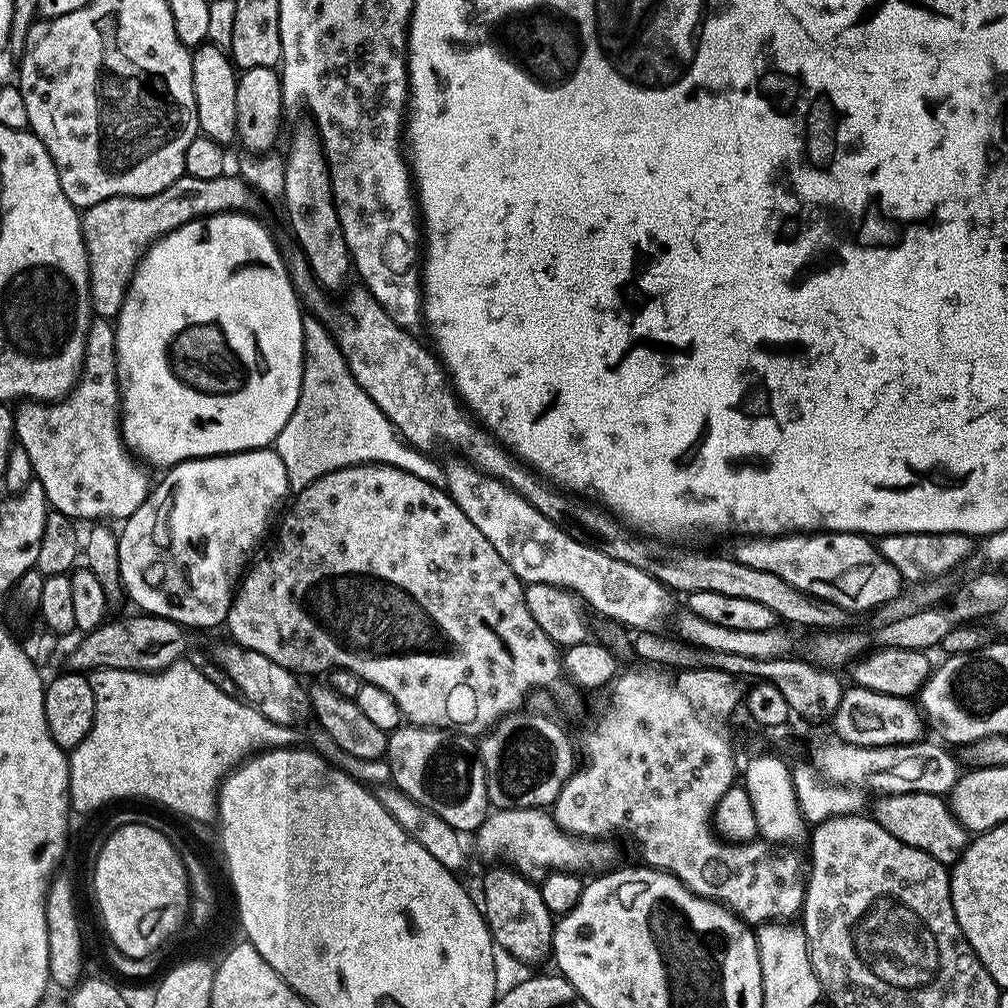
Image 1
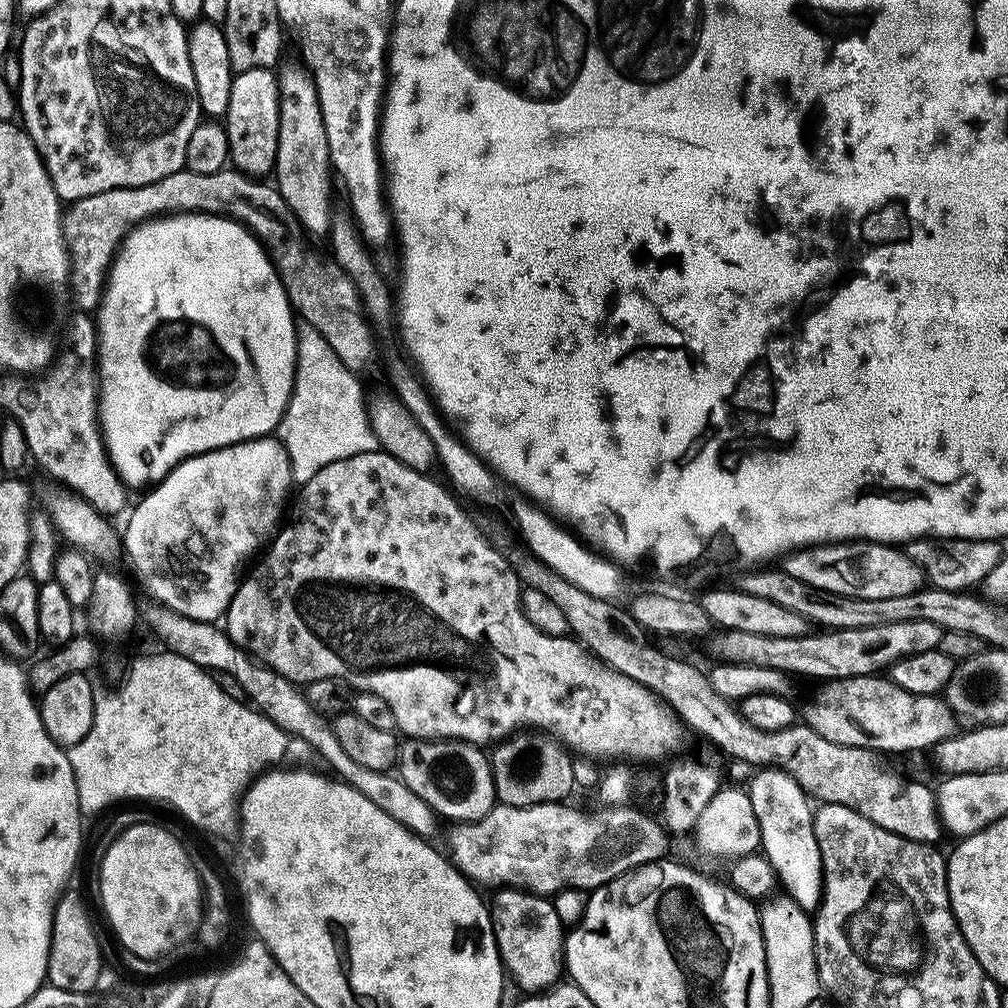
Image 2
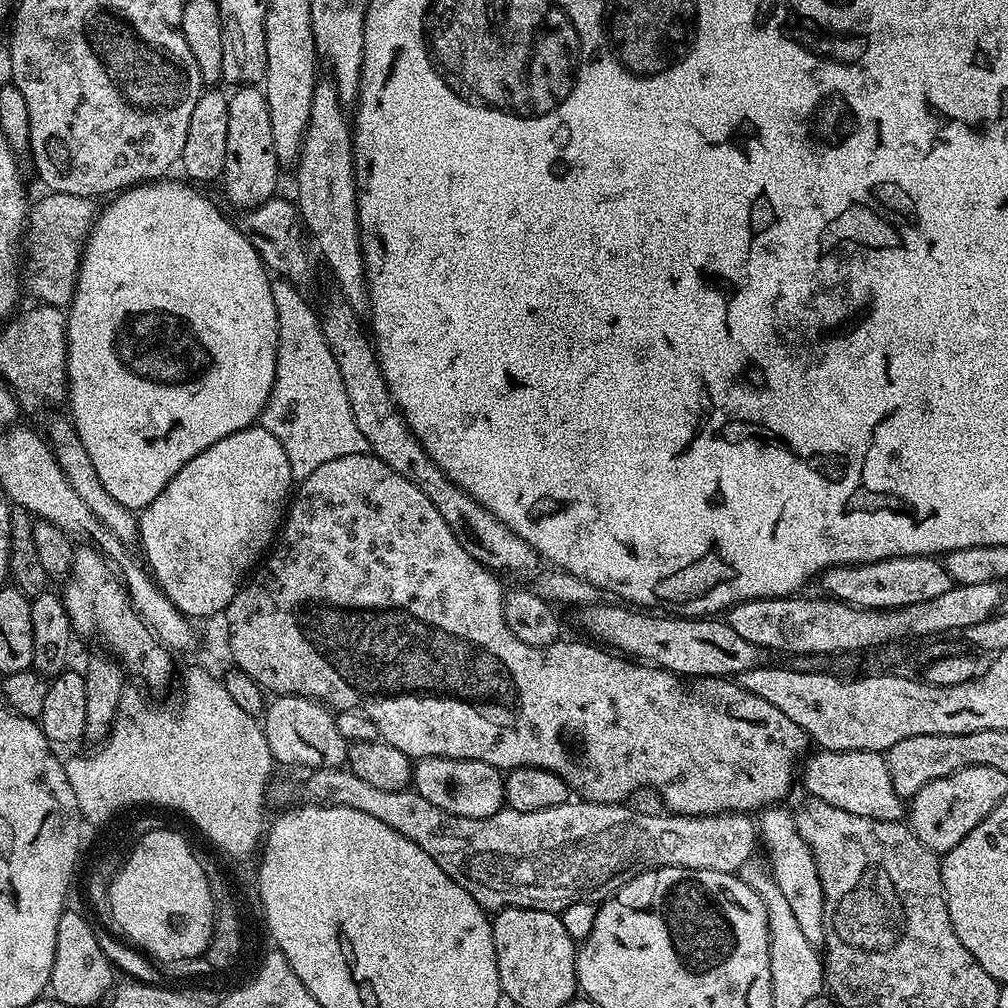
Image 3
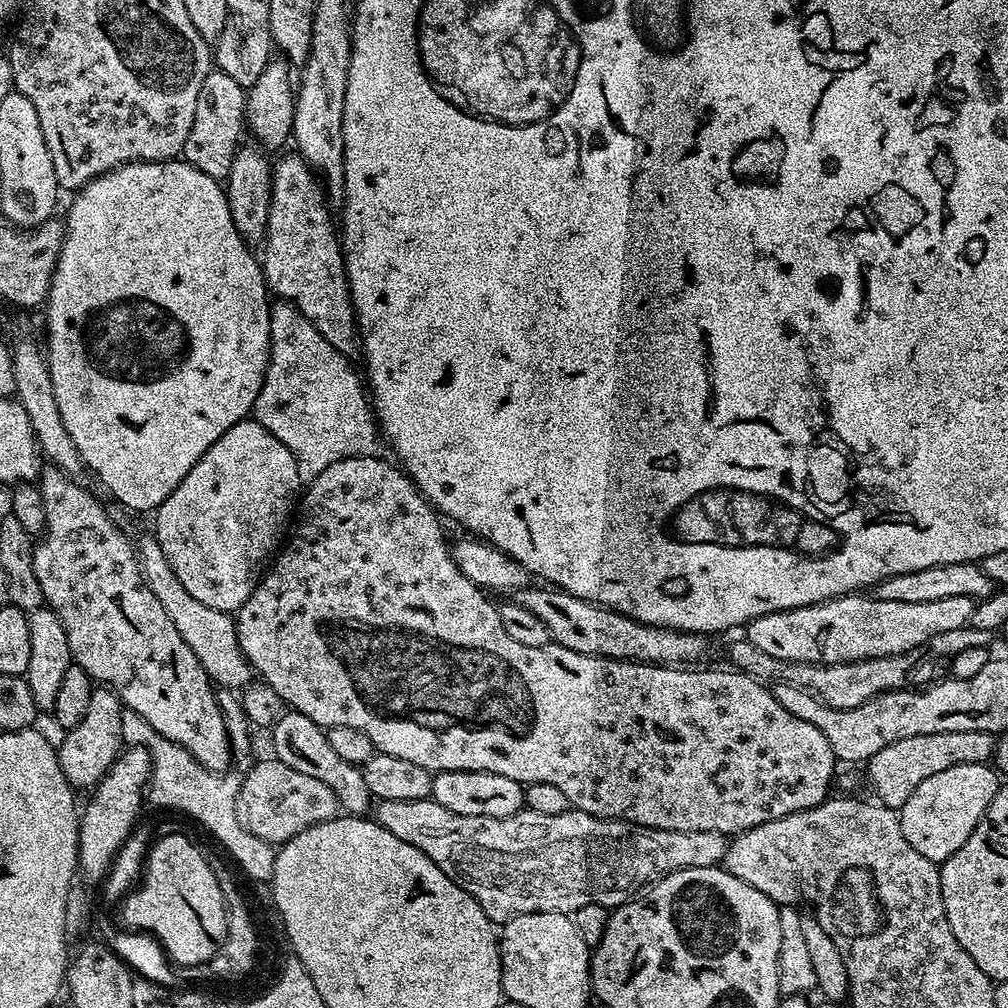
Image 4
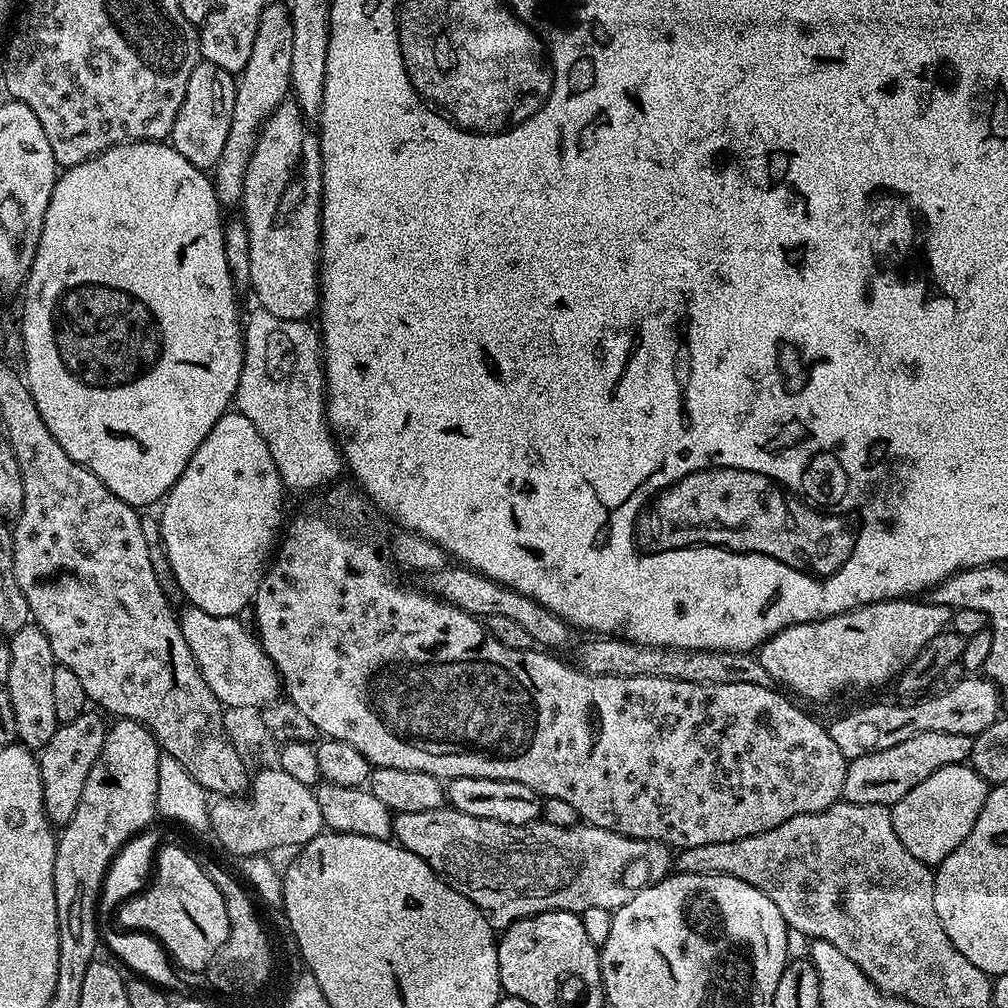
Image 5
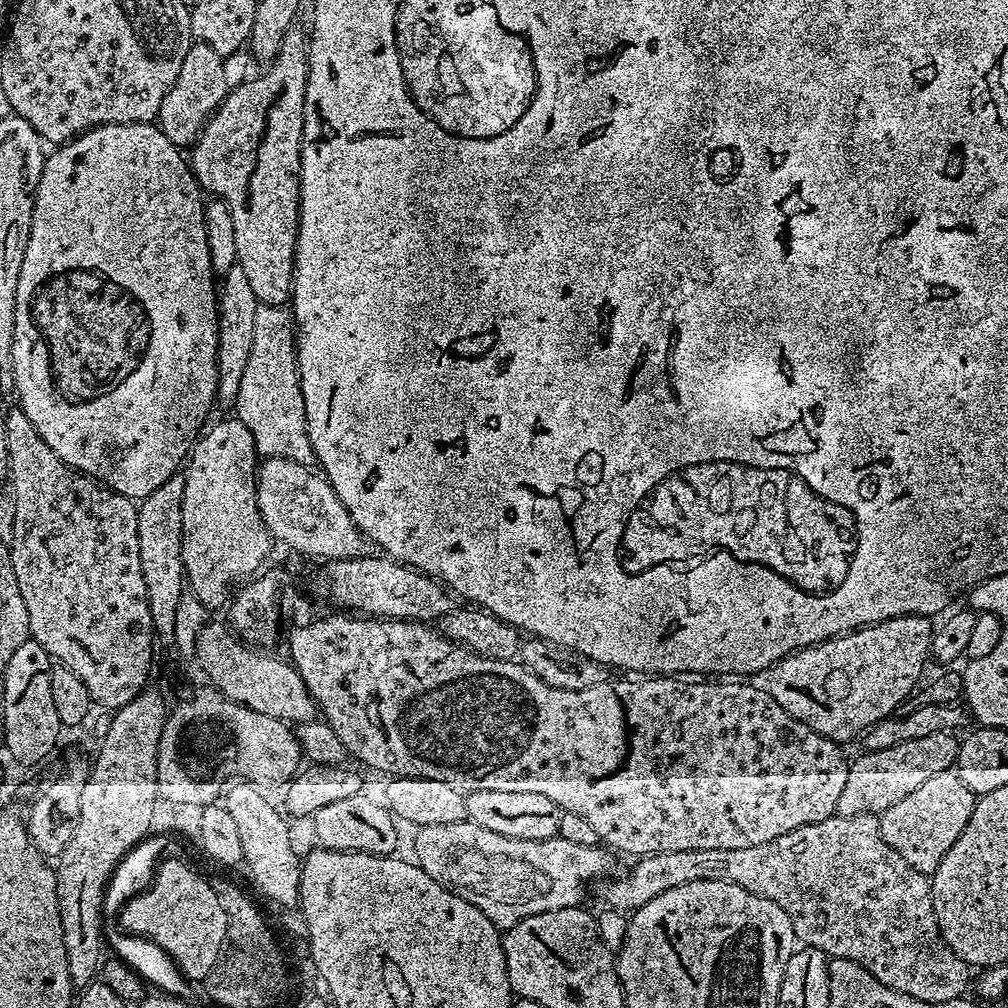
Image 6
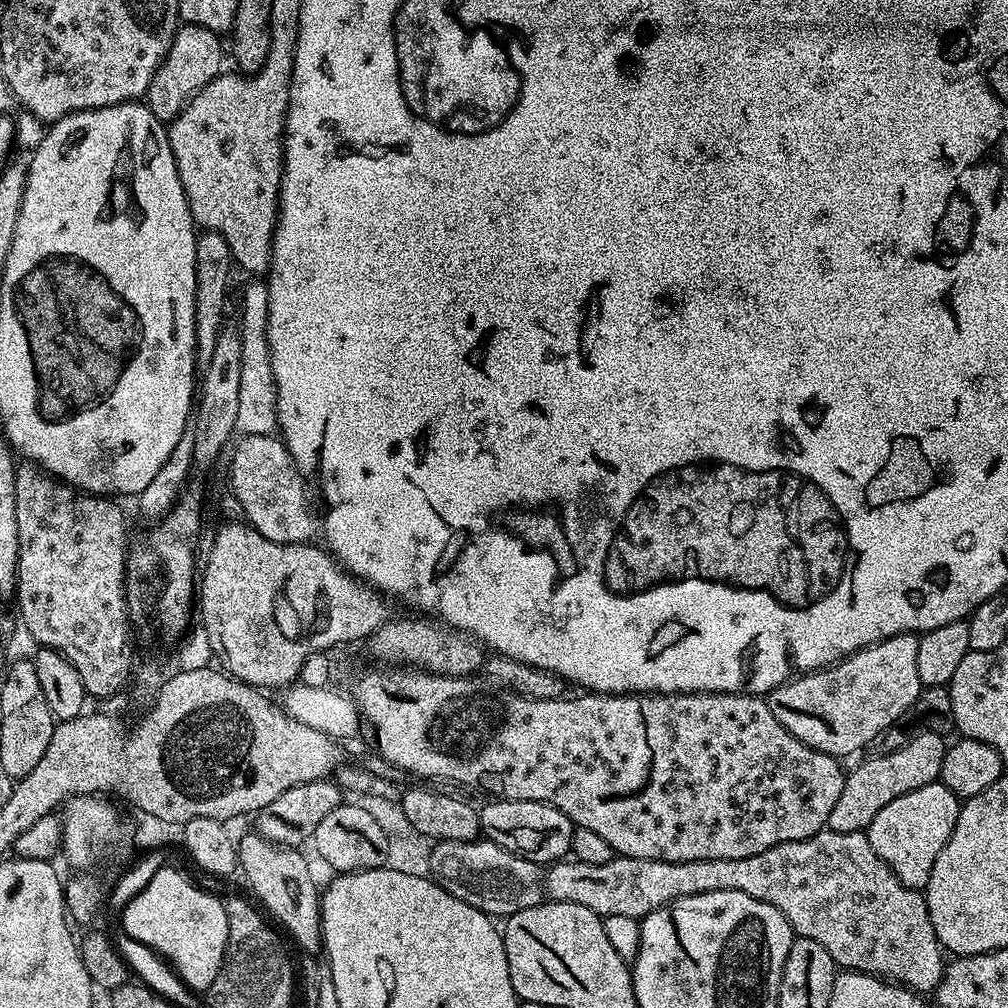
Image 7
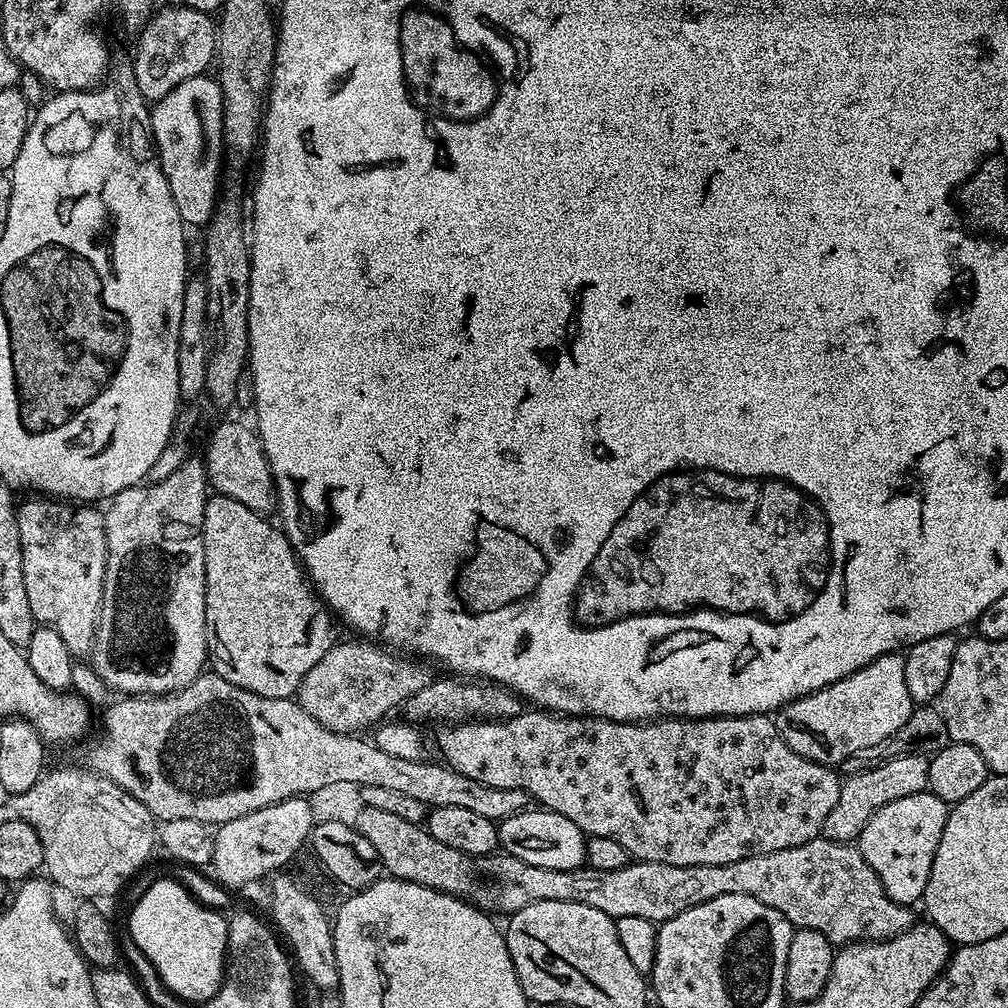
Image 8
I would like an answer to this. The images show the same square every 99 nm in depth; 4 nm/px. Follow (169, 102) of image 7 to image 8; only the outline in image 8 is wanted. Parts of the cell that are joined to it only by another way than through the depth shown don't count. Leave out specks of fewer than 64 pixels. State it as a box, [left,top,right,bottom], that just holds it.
[131,6,217,102]

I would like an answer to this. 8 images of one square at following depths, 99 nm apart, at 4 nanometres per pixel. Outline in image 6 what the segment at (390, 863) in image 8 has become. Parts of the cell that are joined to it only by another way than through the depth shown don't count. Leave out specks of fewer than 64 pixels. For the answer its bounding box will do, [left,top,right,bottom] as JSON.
[599,814,970,1002]

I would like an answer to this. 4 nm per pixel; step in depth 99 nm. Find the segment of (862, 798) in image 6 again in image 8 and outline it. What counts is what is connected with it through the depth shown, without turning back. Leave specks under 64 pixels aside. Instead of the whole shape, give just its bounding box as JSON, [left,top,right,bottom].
[820,752,930,844]

